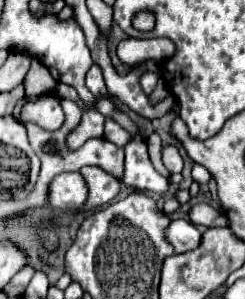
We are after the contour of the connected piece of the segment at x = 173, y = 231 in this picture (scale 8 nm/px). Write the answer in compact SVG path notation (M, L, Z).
M172 220L166 234L168 234L168 240L172 242L176 254L198 248L200 240L202 240L202 232L192 222L186 222L186 220Z

